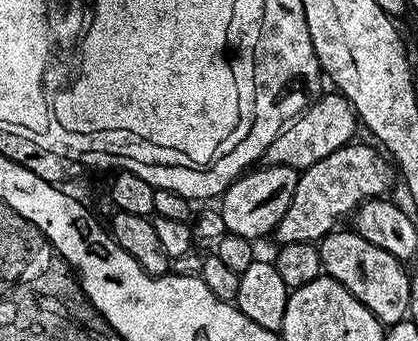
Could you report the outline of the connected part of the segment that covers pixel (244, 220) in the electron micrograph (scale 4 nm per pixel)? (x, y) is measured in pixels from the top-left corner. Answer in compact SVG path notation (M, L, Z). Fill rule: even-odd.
M260 165L237 177L218 199L220 219L224 222L223 230L229 235L253 241L259 241L263 235L271 236L278 221L282 221L282 213L290 209L290 201L294 201L294 189L298 189L299 180L300 172L286 165Z

